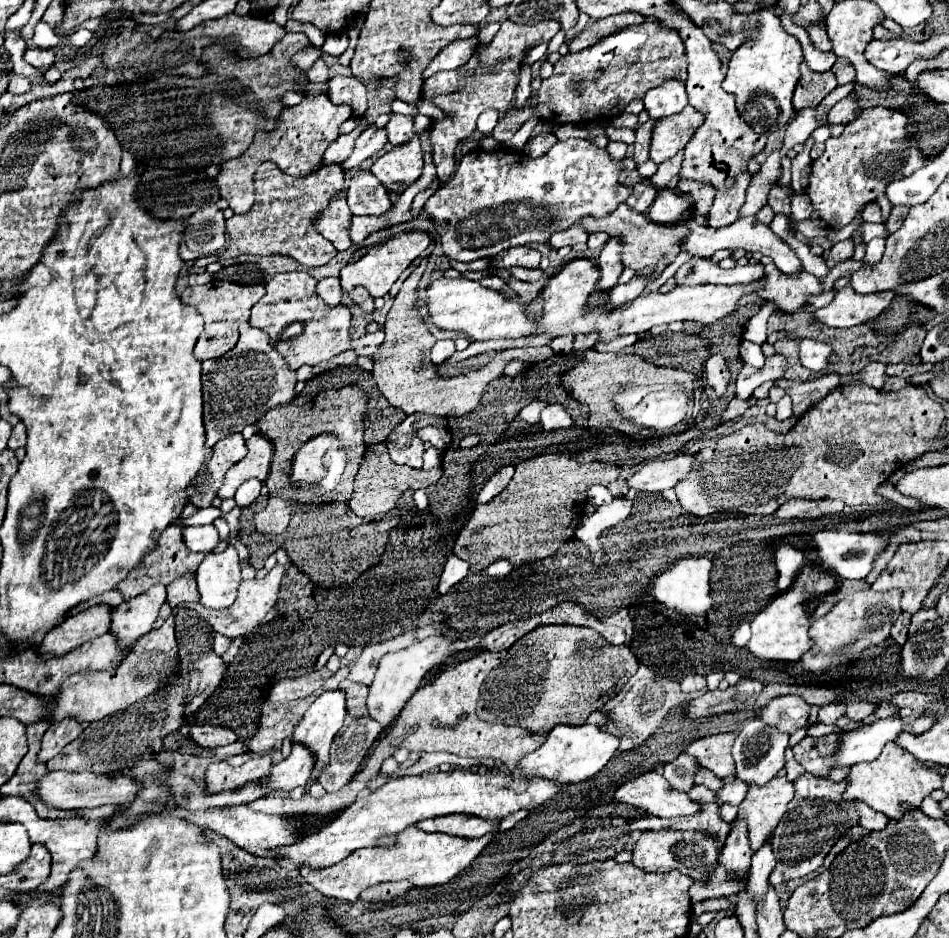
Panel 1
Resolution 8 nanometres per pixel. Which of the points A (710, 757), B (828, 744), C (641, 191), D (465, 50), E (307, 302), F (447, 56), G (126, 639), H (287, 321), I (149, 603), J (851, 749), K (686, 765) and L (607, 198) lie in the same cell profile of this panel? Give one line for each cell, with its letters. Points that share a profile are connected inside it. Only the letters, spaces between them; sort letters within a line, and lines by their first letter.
A
B
C
D F
E H
G I
J
K
L

